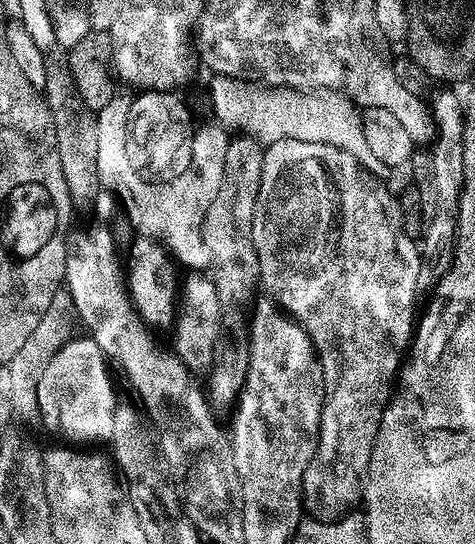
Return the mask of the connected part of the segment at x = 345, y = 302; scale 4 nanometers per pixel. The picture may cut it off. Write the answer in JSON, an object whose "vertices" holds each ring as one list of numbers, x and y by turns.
{"vertices":[[273,141,266,144,261,169,261,189,257,189,257,209,253,209,253,249,259,262,259,283,266,294,286,314,290,315,311,338,315,353,319,356,319,364,323,370,323,388,327,396,323,399,323,412,319,426,319,444,315,450,313,461,305,469,303,478,303,511,312,519,334,521,350,512,351,507,360,502,363,494,363,481,367,477,369,457,373,453,373,441,377,437,377,429,381,425,381,417,387,408,387,400,391,398,393,384,396,382,399,368,405,358,405,352,413,338,413,328,417,322,415,311,415,294,421,291,419,285,419,264,421,251,416,240,403,231,403,211,394,199,386,182,375,177,368,177,365,168,357,160,347,157,343,163,343,183,338,183,327,172,327,166,337,158,333,145,321,145,313,141]]}

